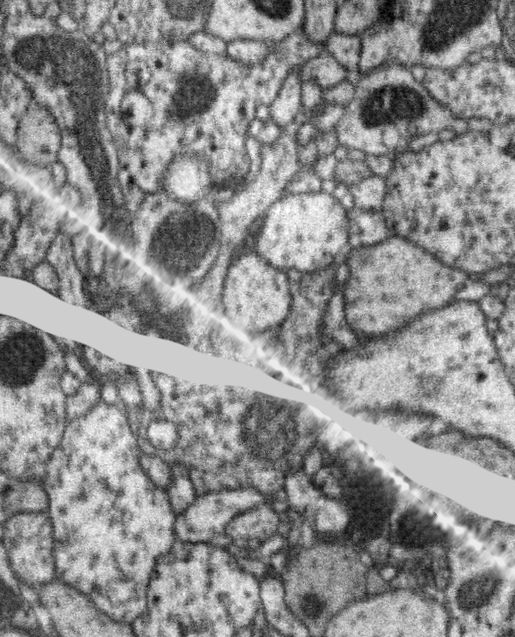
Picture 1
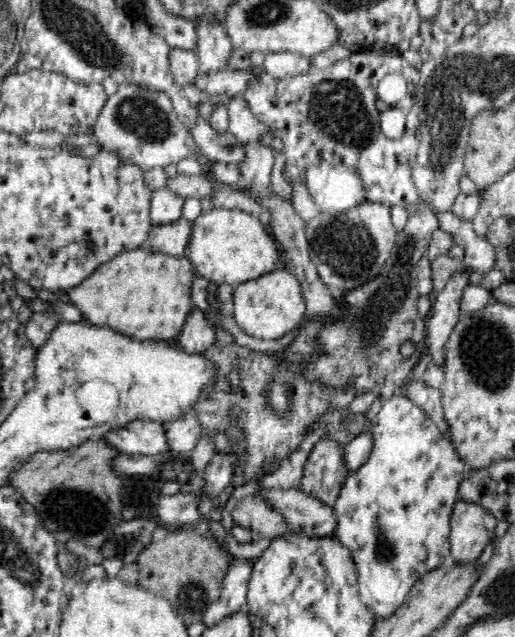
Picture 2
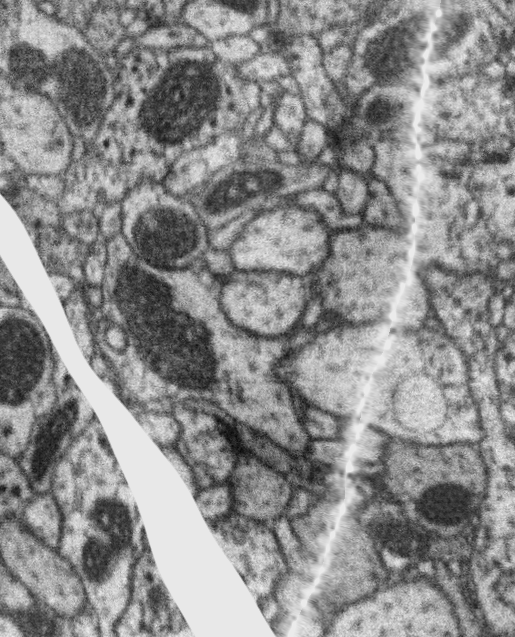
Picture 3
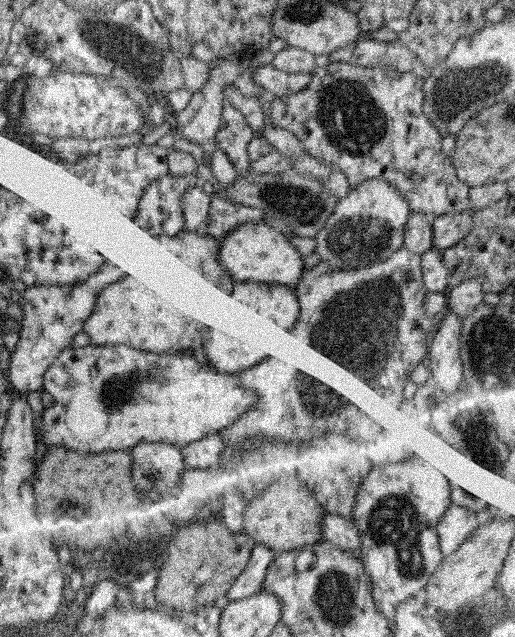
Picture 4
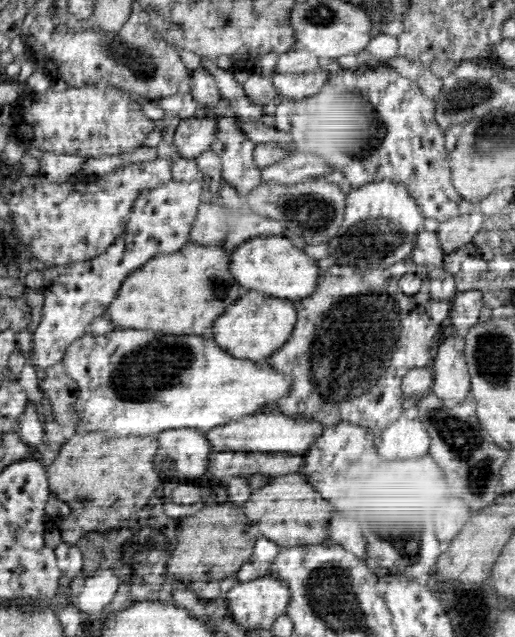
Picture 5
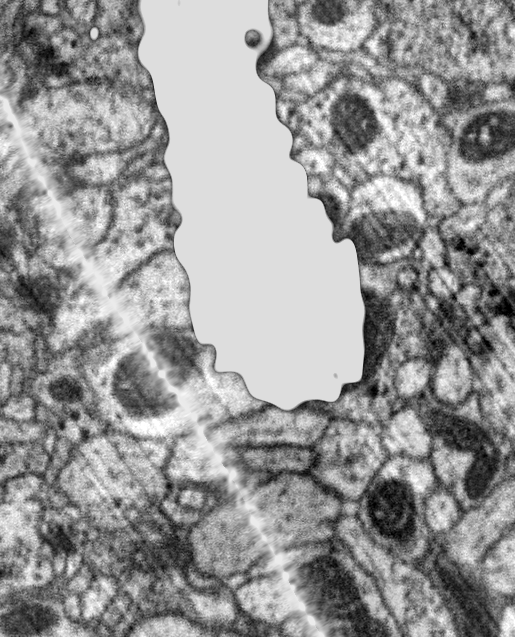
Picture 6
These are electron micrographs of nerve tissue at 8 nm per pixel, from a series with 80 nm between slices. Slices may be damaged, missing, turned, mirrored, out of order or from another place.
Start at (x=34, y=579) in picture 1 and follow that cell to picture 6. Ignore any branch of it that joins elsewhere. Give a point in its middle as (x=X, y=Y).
(x=442, y=511)

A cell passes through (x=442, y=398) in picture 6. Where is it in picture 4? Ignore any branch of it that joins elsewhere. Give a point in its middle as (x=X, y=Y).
(x=444, y=357)

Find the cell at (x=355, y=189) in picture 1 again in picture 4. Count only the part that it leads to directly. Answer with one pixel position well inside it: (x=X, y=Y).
(x=198, y=202)

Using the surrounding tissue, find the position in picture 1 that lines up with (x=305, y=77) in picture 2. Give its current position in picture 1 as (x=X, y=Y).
(x=222, y=63)

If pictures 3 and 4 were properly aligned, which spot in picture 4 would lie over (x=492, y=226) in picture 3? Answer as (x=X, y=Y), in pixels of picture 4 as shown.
(x=18, y=249)

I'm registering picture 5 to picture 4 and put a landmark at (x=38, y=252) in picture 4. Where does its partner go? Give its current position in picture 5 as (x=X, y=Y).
(x=56, y=232)

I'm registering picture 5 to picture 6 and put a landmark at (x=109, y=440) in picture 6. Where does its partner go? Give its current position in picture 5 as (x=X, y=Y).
(x=106, y=435)

